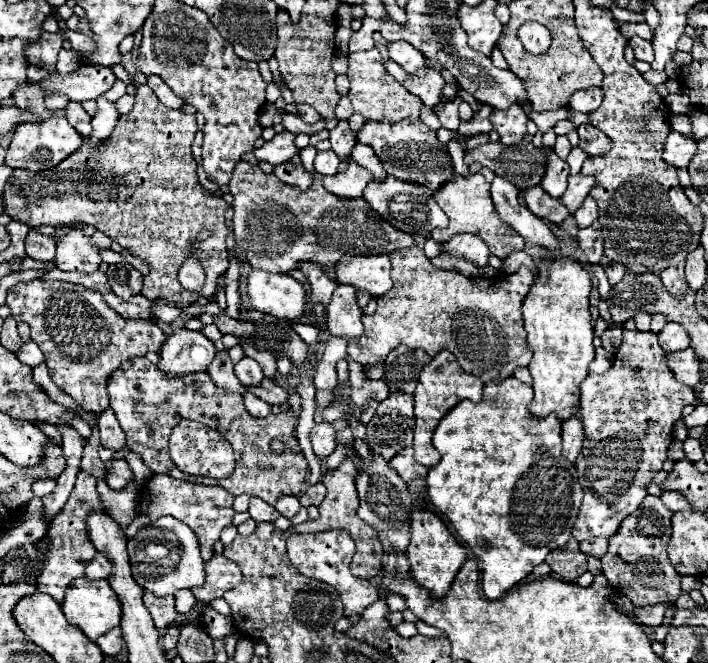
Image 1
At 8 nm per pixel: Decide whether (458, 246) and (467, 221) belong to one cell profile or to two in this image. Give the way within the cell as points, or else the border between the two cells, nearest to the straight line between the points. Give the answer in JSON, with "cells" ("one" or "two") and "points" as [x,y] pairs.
{"cells":"two","points":[[441,243],[448,242],[448,240],[452,239],[452,236],[470,233],[479,236],[488,245],[489,253]]}

